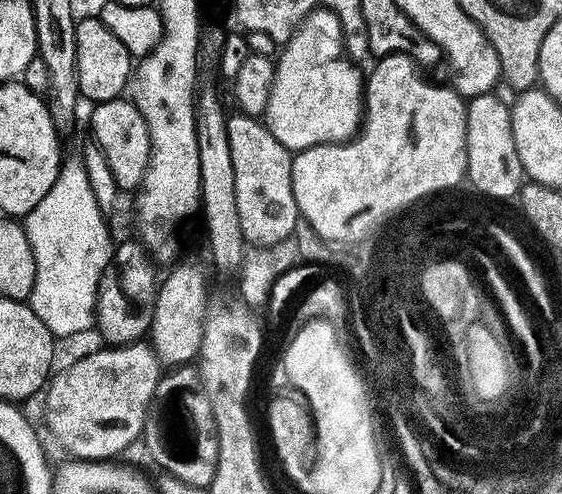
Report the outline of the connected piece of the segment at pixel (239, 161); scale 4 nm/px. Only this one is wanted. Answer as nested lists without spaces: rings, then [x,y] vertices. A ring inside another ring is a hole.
[[[240,112],[227,118],[227,136],[231,144],[231,165],[235,172],[235,203],[246,243],[271,246],[294,237],[299,215],[295,204],[295,188],[291,184],[294,151],[288,150],[269,131],[261,118]]]

